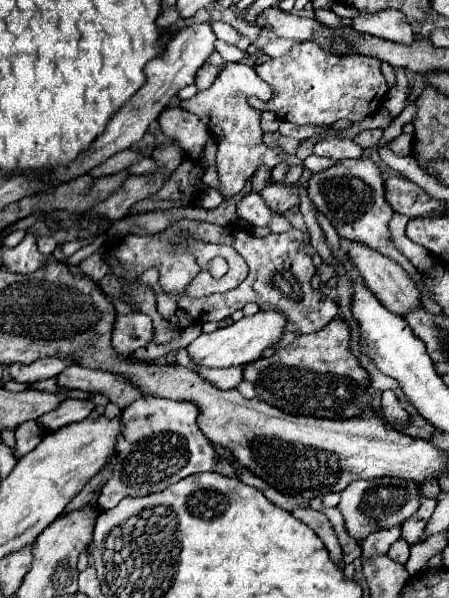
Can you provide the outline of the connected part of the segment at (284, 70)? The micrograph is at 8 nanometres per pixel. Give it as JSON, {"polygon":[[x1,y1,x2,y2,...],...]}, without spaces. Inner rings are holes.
{"polygon":[[296,43,286,55,258,65,256,73,274,87,276,99,262,102,250,97,248,103,258,111,272,111,294,125,334,125,340,119,362,121,380,109,380,101,388,91,378,59,328,55,316,43]]}

